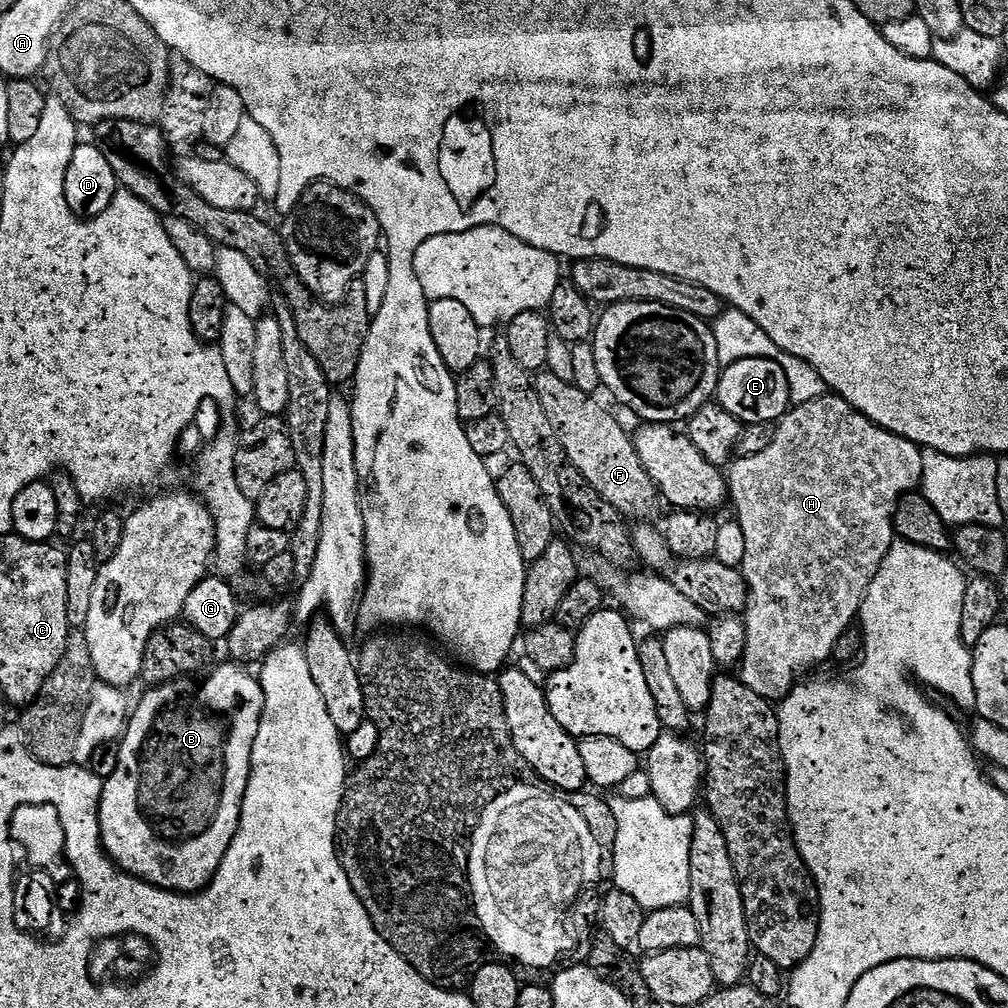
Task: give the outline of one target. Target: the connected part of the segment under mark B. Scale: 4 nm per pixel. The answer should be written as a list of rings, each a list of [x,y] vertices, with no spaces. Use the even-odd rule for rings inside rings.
[[[225,663],[221,668],[213,667],[203,677],[205,680],[200,685],[196,685],[195,679],[192,678],[177,678],[166,684],[149,687],[148,693],[137,704],[135,701],[124,735],[119,741],[118,770],[114,770],[114,774],[110,774],[110,778],[104,781],[104,789],[100,795],[100,842],[104,845],[104,851],[108,853],[108,857],[126,874],[159,888],[165,888],[169,893],[191,894],[206,888],[214,878],[218,866],[222,866],[222,858],[226,858],[226,850],[230,850],[230,842],[234,842],[234,834],[240,825],[244,795],[252,769],[254,738],[258,738],[258,726],[264,709],[264,691],[259,679],[253,673],[251,676],[248,673],[250,671],[237,663]]]

